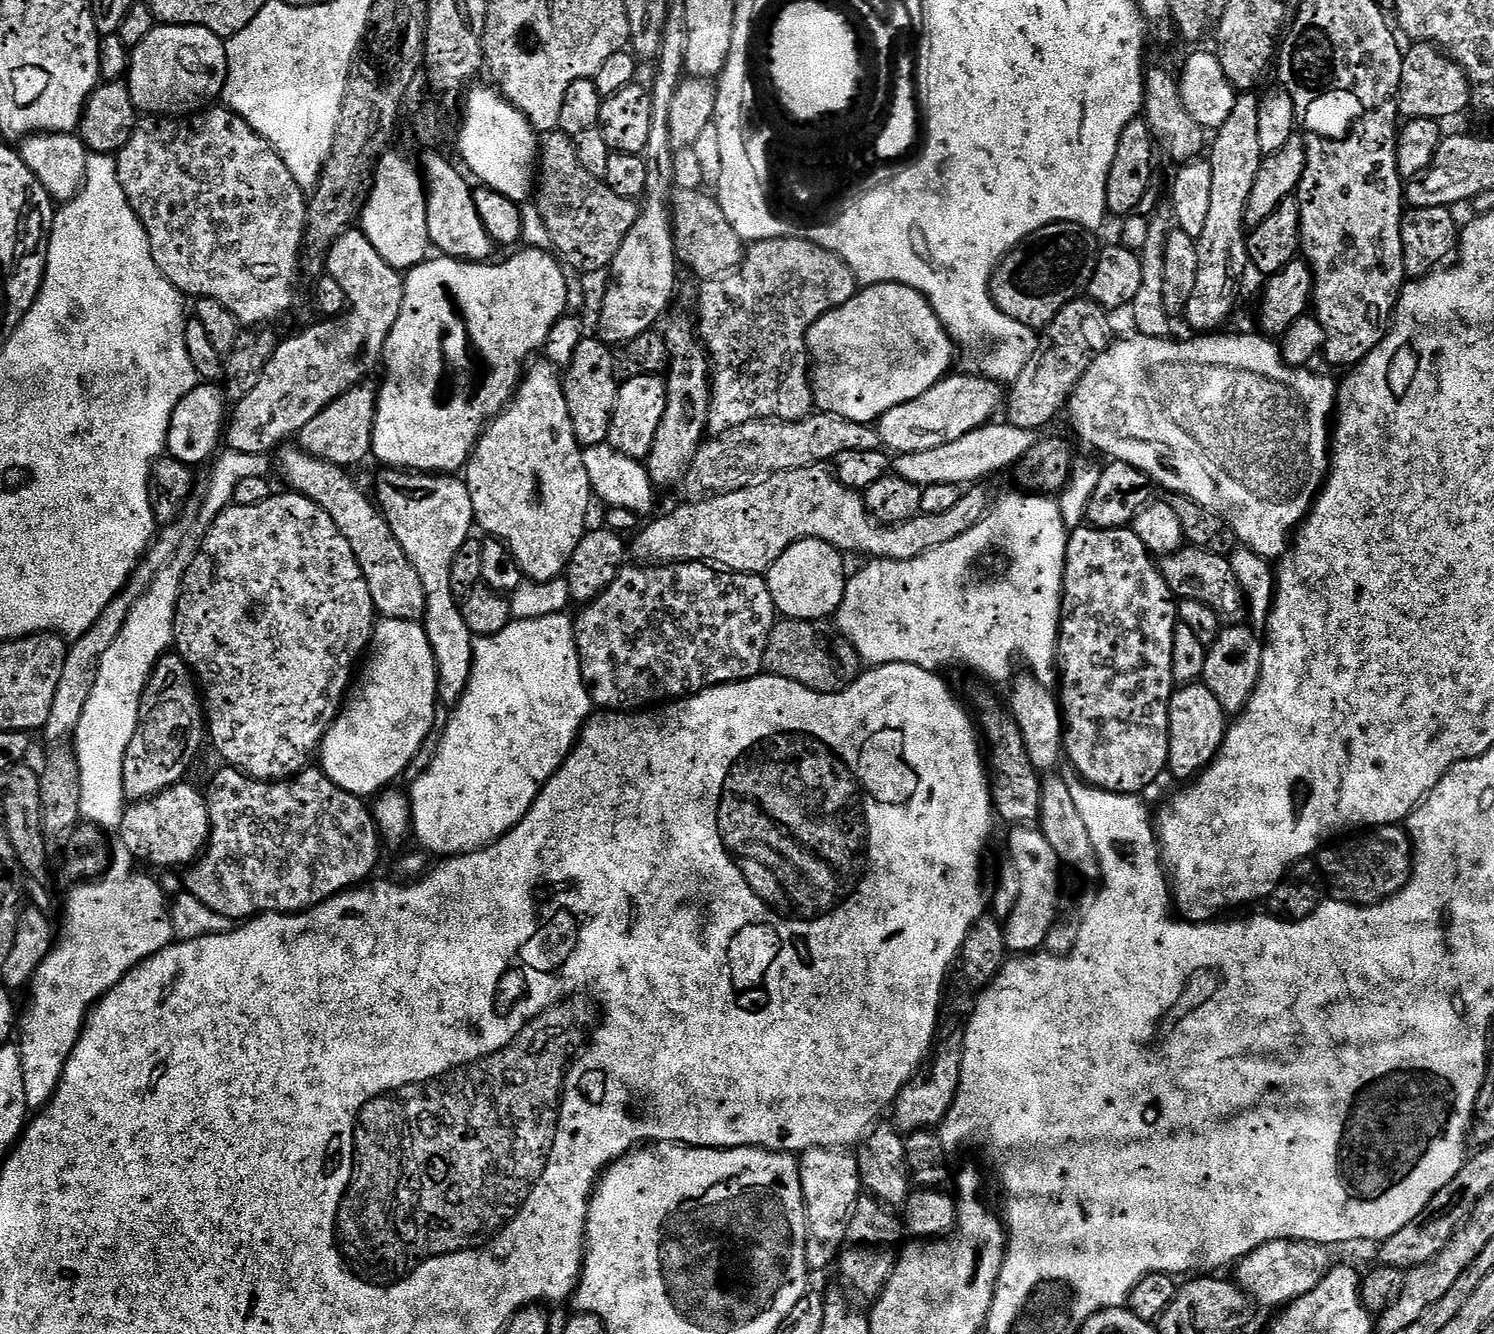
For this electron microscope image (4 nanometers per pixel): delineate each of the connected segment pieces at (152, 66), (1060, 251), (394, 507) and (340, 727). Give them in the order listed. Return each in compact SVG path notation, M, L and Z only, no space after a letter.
M166 24L152 29L142 43L131 49L126 83L137 113L165 118L195 114L221 95L228 77L228 50L225 41L210 30L193 24Z
M1047 224L1034 233L1036 252L1017 246L1000 261L990 285L996 309L1011 320L1031 325L1033 329L1051 325L1052 319L1073 299L1080 271L1097 255L1098 247L1087 231L1071 224Z
M384 470L384 473L376 480L375 503L381 512L384 513L384 520L390 526L394 538L402 546L406 558L415 568L422 568L424 562L432 562L434 568L446 568L446 564L455 564L456 556L461 549L469 543L468 535L474 532L474 521L476 515L470 502L470 490L463 479L457 478L452 474L413 474L408 470Z
M381 619L373 627L372 643L363 657L364 669L356 676L356 685L348 692L344 709L335 713L323 740L318 745L319 771L329 782L343 792L361 798L383 793L408 768L408 763L420 752L424 739L432 732L436 720L438 692L436 679L436 654L432 652L430 638L423 623L415 620Z

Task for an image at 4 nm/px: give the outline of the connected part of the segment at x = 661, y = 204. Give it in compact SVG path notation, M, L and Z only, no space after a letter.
M660 76L656 85L651 85L652 113L650 114L650 140L643 150L646 162L646 199L639 209L634 226L626 234L618 254L610 265L610 283L618 290L610 290L610 296L618 302L624 302L620 312L620 334L628 341L638 338L638 334L649 331L656 318L663 314L672 300L672 291L676 288L676 268L678 257L674 243L674 220L670 215L670 189L673 187L672 170L674 168L669 107L678 87L678 80L672 76Z

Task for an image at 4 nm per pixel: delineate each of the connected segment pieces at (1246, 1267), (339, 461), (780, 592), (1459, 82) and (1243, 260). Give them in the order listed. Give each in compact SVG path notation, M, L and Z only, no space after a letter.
M1271 1240L1235 1261L1234 1283L1245 1297L1253 1296L1260 1304L1287 1306L1299 1296L1313 1292L1325 1279L1330 1267L1328 1252L1327 1247L1301 1240Z
M353 386L349 388L337 400L330 402L330 406L324 408L318 414L314 414L314 418L310 418L310 422L306 422L306 426L302 426L302 430L298 434L299 447L307 452L309 456L313 456L318 460L325 460L330 464L336 464L345 470L351 469L351 464L360 464L364 459L369 459L372 451L373 420L376 417L378 392L375 387L360 387Z
M801 540L767 565L768 589L776 611L781 617L813 622L824 618L820 616L826 615L828 608L820 604L820 599L827 594L828 588L839 589L842 584L840 564L835 558L837 559L831 544L820 540Z
M1410 46L1403 53L1399 89L1395 97L1396 109L1401 117L1418 120L1443 121L1445 116L1460 116L1463 108L1469 107L1468 81L1451 59L1439 56L1441 53L1430 46Z
M1255 91L1237 95L1234 110L1230 110L1230 118L1226 118L1218 130L1216 142L1212 146L1210 210L1205 229L1198 239L1198 282L1182 313L1183 319L1188 319L1189 326L1196 334L1212 334L1219 329L1216 327L1231 314L1236 304L1240 276L1250 267L1244 207L1262 163L1258 136L1262 100L1256 95Z

